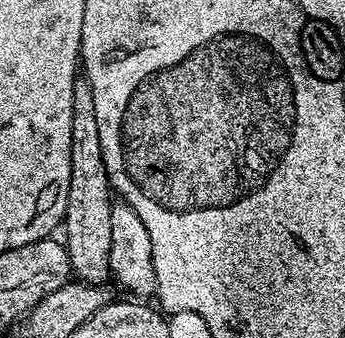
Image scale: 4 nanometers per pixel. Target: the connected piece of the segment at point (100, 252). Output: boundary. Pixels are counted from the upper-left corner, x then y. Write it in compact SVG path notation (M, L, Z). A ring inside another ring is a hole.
M77 77L74 81L74 109L70 117L70 197L66 201L66 213L62 224L63 242L68 249L72 275L79 282L104 285L110 279L110 219L114 204L112 182L106 173L106 161L102 161L102 141L98 138L98 116L94 114L94 93L90 93L90 81Z

